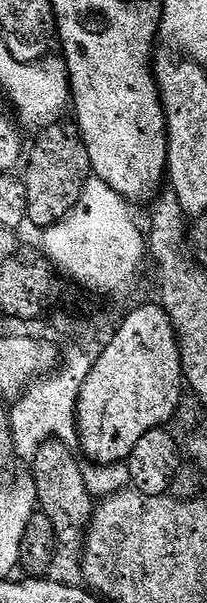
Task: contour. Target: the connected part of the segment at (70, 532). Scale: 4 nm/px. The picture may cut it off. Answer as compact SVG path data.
M49 439L40 449L36 449L32 460L32 478L38 494L38 505L41 514L48 516L54 526L56 536L56 563L66 567L75 562L84 539L84 528L96 506L95 500L90 500L91 488L84 485L82 467L74 464L71 448L58 439Z

